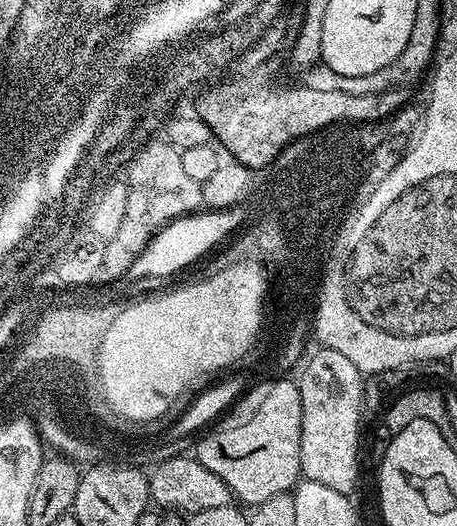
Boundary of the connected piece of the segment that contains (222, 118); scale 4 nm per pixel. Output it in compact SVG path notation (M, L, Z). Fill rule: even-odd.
M256 70L248 82L205 89L195 99L194 105L212 123L211 128L228 143L227 157L241 162L253 172L260 172L271 167L292 142L324 132L327 126L336 126L339 122L361 124L391 118L405 109L403 106L408 102L408 93L407 89L397 88L356 98L343 94L319 94L303 84L291 86L287 80L264 78L264 70Z

